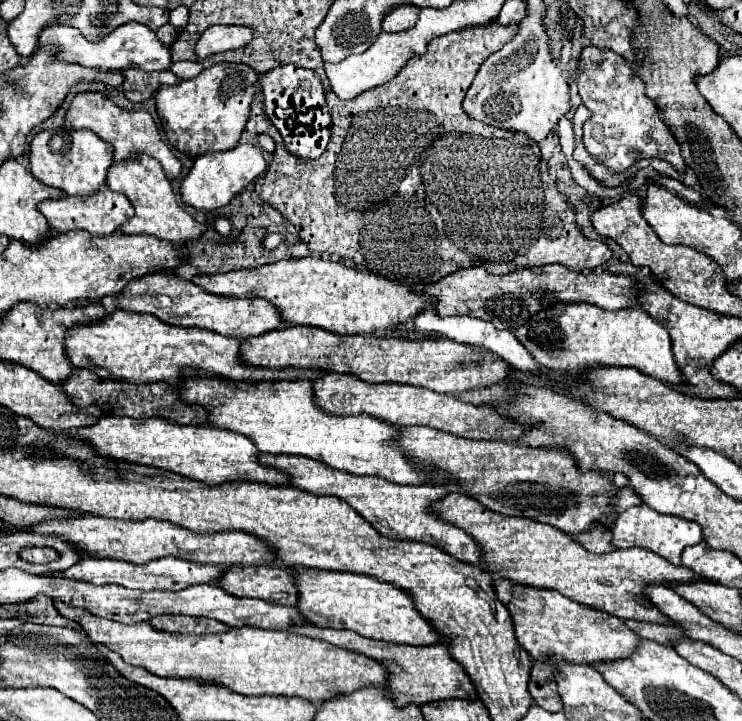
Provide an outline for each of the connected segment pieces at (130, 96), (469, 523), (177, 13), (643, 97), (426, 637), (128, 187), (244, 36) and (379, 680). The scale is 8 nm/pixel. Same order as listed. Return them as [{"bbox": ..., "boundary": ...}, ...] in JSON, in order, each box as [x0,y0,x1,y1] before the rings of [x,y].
[{"bbox":[124,69,180,103],"boundary":[[[124,69],[124,95],[132,103],[140,103],[154,95],[158,85],[176,85],[180,79],[172,71],[142,71],[142,69]]]},{"bbox":[436,493,708,625],"boundary":[[[448,493],[436,507],[442,519],[452,525],[462,527],[466,533],[476,537],[478,545],[484,549],[484,557],[488,557],[488,569],[500,573],[504,579],[540,587],[540,589],[554,589],[564,597],[570,597],[576,603],[612,613],[622,619],[634,621],[650,621],[660,625],[676,625],[670,617],[664,617],[656,605],[650,605],[646,597],[648,585],[668,585],[674,583],[688,583],[688,581],[708,581],[692,569],[684,565],[676,567],[664,561],[664,557],[642,549],[614,549],[610,553],[594,555],[592,551],[584,549],[578,541],[574,541],[568,533],[538,523],[526,517],[506,517],[500,513],[492,513],[484,505],[480,505],[474,497],[464,493]]]},{"bbox":[170,5,188,31],"boundary":[[[180,5],[180,7],[176,7],[174,11],[170,11],[170,23],[180,31],[182,27],[186,27],[186,23],[188,23],[188,9],[184,7],[184,5]]]},{"bbox":[578,47,686,173],"boundary":[[[584,47],[578,65],[578,93],[590,111],[584,123],[582,143],[586,151],[612,173],[622,173],[640,159],[656,157],[668,161],[676,171],[684,173],[686,163],[672,131],[658,117],[658,109],[644,91],[644,81],[636,75],[632,63],[610,49]]]},{"bbox":[292,567,448,645],"boundary":[[[304,567],[292,569],[296,569],[296,585],[300,589],[296,607],[304,613],[304,617],[308,617],[310,623],[318,627],[348,629],[370,639],[408,645],[434,645],[448,641],[418,613],[412,595],[398,585],[358,573],[316,571]]]},{"bbox":[106,157,206,243],"boundary":[[[136,157],[136,159],[128,159],[122,163],[114,163],[108,169],[108,179],[106,179],[108,187],[112,191],[118,191],[122,195],[128,197],[128,201],[134,205],[136,213],[132,219],[128,219],[120,229],[124,235],[152,235],[156,239],[166,239],[170,243],[178,241],[178,239],[198,239],[204,231],[206,225],[198,223],[192,215],[188,215],[176,201],[174,201],[174,193],[172,193],[172,185],[166,179],[162,165],[148,157]]]},{"bbox":[196,25,252,57],"boundary":[[[210,25],[196,43],[196,55],[208,57],[212,53],[246,47],[252,41],[252,29],[240,25]]]},{"bbox":[56,603,388,701],"boundary":[[[56,603],[56,609],[70,621],[76,621],[94,643],[106,645],[108,649],[116,651],[126,663],[144,667],[146,671],[156,673],[160,677],[190,677],[190,679],[220,683],[228,687],[230,691],[242,693],[242,695],[284,695],[284,697],[304,697],[308,701],[322,701],[328,697],[328,691],[350,693],[364,685],[386,685],[388,683],[388,671],[380,661],[372,661],[370,657],[364,657],[362,653],[336,647],[328,641],[310,639],[306,635],[292,633],[292,631],[276,631],[276,629],[260,629],[260,627],[244,625],[244,627],[230,629],[226,633],[174,635],[168,631],[154,629],[148,621],[124,625],[124,623],[96,617],[84,609],[76,609],[64,603]]]}]

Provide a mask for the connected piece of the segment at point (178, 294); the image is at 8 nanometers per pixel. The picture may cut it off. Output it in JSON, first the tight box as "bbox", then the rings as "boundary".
{"bbox":[116,273,284,339],"boundary":[[[152,273],[144,275],[142,279],[134,279],[126,285],[126,289],[120,293],[120,299],[116,305],[124,311],[134,311],[134,313],[150,313],[156,315],[160,321],[168,325],[178,325],[178,327],[202,327],[216,331],[220,335],[230,335],[238,339],[248,339],[256,335],[264,335],[268,331],[276,331],[284,325],[284,319],[276,305],[272,305],[266,299],[256,299],[256,297],[224,297],[224,295],[214,295],[192,281],[180,279],[180,277],[168,277],[162,273]]]}

